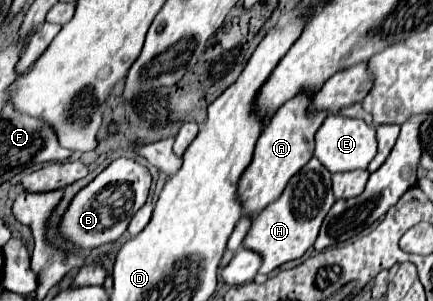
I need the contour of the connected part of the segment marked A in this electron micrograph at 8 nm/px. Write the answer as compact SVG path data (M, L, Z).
M297 95L297 99L291 99L289 103L281 105L279 111L271 117L271 121L263 127L257 143L255 143L255 153L253 161L245 169L245 173L239 179L237 185L237 199L243 207L243 215L253 219L259 215L267 205L277 201L281 197L281 191L289 183L289 179L313 157L315 149L315 133L321 127L323 119L327 113L315 113L309 115L309 97L307 95Z

